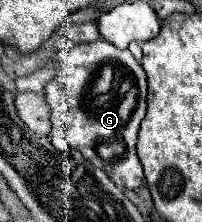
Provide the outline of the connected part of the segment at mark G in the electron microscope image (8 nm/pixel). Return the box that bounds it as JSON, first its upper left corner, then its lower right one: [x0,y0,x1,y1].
[44,39,146,191]

